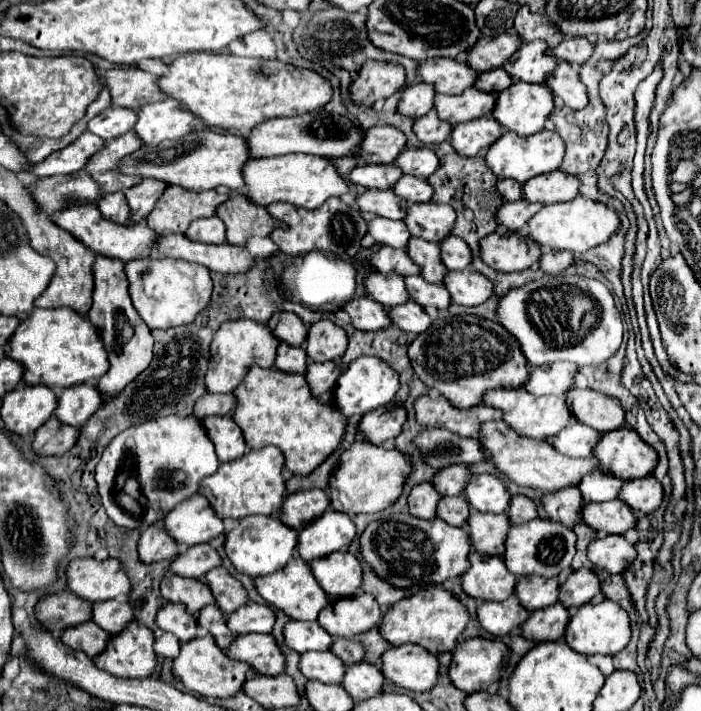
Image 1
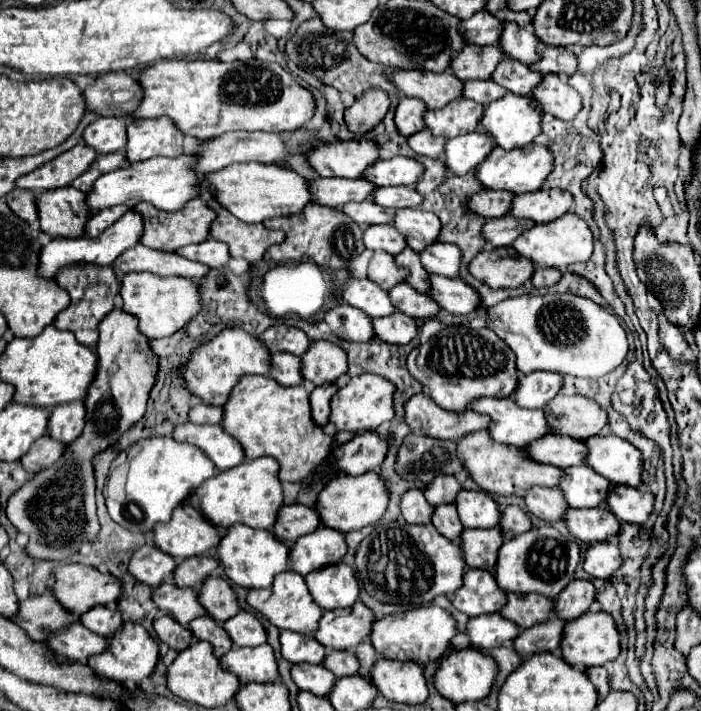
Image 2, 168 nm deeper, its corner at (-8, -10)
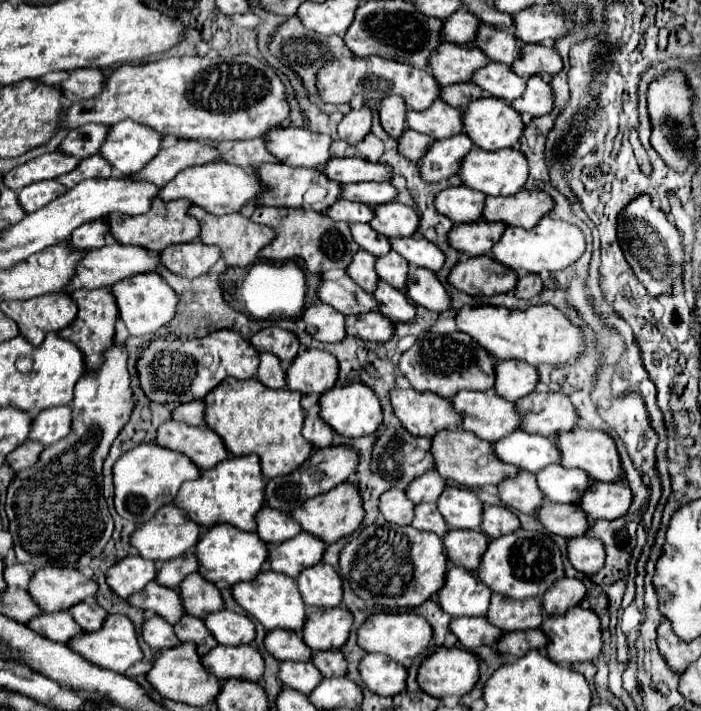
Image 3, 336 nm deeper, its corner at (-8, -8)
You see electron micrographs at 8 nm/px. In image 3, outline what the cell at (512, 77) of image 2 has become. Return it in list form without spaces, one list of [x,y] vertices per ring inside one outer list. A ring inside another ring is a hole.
[[[490,61],[484,69],[478,69],[472,81],[480,85],[486,93],[506,99],[510,103],[524,93],[524,85],[526,85],[526,79],[512,73],[510,65],[496,63],[496,61]]]

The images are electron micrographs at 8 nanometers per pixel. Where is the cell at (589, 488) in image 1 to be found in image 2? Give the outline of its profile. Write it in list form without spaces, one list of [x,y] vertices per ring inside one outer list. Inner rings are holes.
[[[588,465],[566,467],[558,483],[568,507],[604,507],[610,483]]]

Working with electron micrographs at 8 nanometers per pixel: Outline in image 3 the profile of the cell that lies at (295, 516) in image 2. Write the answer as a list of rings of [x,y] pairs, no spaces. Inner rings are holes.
[[[262,507],[260,513],[256,515],[256,523],[258,523],[256,533],[260,535],[262,541],[270,545],[280,545],[302,531],[300,525],[296,525],[296,521],[292,521],[288,513],[280,513],[278,509],[272,507]]]

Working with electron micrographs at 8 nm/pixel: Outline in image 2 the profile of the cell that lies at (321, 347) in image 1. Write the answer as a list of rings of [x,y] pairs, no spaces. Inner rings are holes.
[[[316,341],[302,355],[302,377],[314,387],[336,383],[340,375],[348,371],[344,351],[330,341]]]

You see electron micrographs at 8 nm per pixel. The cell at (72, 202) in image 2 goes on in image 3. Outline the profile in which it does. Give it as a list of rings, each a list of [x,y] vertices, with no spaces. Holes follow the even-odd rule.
[[[52,179],[52,181],[40,181],[40,183],[32,183],[24,187],[18,193],[18,199],[26,213],[34,213],[36,209],[42,209],[44,205],[48,205],[50,201],[54,201],[56,197],[64,193],[66,193],[66,187]]]

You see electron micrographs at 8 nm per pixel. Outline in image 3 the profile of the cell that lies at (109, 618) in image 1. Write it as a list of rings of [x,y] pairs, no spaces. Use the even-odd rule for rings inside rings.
[[[78,603],[70,609],[70,613],[84,631],[98,631],[106,619],[104,609],[100,609],[100,605],[90,605],[90,603]]]

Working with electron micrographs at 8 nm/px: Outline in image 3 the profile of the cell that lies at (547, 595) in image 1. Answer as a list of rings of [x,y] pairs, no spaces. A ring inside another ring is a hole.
[[[494,593],[486,619],[492,625],[500,627],[502,631],[536,629],[542,625],[542,601],[540,599],[512,601],[510,597],[500,597],[500,593]]]

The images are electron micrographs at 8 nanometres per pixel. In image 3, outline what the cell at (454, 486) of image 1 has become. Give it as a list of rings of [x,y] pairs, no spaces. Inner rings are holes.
[[[432,469],[432,471],[424,473],[422,477],[416,477],[408,485],[406,495],[418,505],[418,503],[424,503],[424,501],[436,501],[436,497],[440,497],[444,487],[446,487],[446,479],[440,477],[440,473],[436,473]]]

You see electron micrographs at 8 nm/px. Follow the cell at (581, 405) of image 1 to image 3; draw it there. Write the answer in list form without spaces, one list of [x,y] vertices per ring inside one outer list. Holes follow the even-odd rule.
[[[532,393],[518,401],[518,409],[524,415],[522,429],[528,433],[542,433],[544,437],[556,437],[558,432],[572,431],[578,427],[580,415],[566,395],[560,393]]]

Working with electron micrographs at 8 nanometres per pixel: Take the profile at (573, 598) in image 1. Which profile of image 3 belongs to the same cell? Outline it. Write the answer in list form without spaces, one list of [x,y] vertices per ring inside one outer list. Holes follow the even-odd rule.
[[[564,577],[556,581],[542,597],[542,607],[548,615],[564,615],[570,607],[576,607],[584,601],[586,587],[578,579]]]

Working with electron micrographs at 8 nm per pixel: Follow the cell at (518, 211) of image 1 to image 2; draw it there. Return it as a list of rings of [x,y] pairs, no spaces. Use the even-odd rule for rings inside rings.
[[[504,215],[498,219],[486,219],[482,227],[482,235],[492,247],[508,247],[512,239],[516,239],[516,235],[520,235],[532,225],[534,223],[528,219],[516,219],[512,215]]]

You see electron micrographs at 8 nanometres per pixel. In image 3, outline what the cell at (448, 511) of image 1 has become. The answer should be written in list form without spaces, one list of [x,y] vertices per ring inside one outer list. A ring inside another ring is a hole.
[[[420,503],[416,505],[416,515],[412,525],[416,529],[422,531],[432,531],[440,537],[444,537],[444,533],[448,533],[448,523],[444,521],[444,517],[440,517],[440,511],[436,509],[436,503]]]

